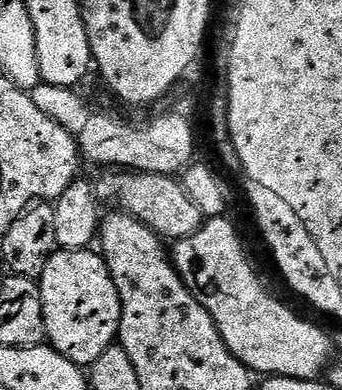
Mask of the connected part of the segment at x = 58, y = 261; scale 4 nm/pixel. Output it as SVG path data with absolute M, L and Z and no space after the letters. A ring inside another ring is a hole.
M58 249L47 260L43 276L39 280L41 299L43 300L43 320L48 345L59 351L64 358L82 368L92 366L95 360L118 341L121 329L121 301L119 292L115 292L115 280L107 268L104 257L96 249L83 250Z

